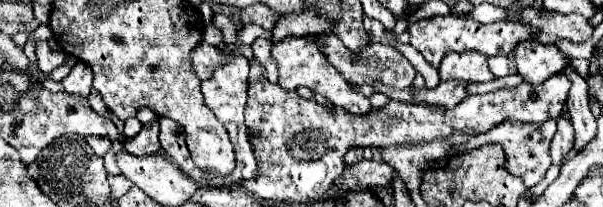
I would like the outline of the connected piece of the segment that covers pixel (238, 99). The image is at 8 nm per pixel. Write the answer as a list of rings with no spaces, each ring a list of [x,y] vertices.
[[[232,56],[230,62],[226,62],[224,66],[218,66],[214,76],[206,82],[202,82],[200,90],[204,94],[204,102],[206,106],[216,114],[216,118],[224,124],[224,128],[230,134],[232,146],[234,146],[234,154],[236,154],[236,168],[230,176],[224,178],[214,178],[214,180],[206,180],[210,184],[238,184],[244,178],[254,178],[256,176],[256,158],[254,152],[250,148],[248,142],[248,134],[246,134],[246,124],[244,124],[244,106],[246,106],[246,78],[248,78],[248,60],[244,56]]]

